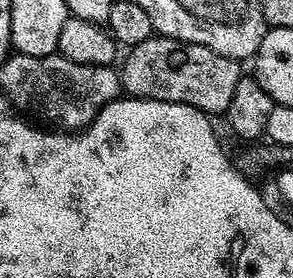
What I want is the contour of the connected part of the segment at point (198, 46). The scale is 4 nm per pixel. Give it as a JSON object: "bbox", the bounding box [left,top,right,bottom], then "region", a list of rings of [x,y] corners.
{"bbox":[121,35,241,115],"region":[[[153,35],[145,39],[145,43],[130,46],[126,53],[121,68],[121,89],[124,94],[181,103],[208,115],[226,114],[241,76],[240,62],[217,55],[217,51],[201,43],[185,43],[176,37]]]}

